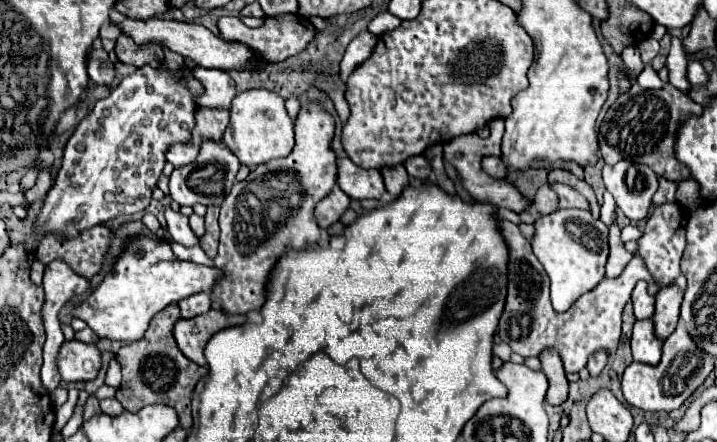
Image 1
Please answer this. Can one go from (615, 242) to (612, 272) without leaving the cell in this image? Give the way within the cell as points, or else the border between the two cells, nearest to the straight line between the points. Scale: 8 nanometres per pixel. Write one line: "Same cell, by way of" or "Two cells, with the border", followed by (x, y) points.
Same cell, by way of (615, 257)

